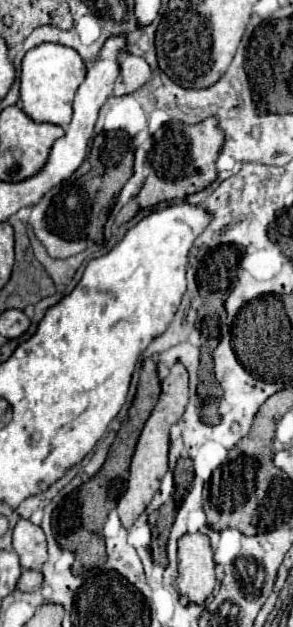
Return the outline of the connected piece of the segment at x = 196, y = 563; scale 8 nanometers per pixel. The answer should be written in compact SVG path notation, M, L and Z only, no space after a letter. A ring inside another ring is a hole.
M188 533L178 541L178 579L180 595L204 605L216 587L214 557L210 539L204 533Z

